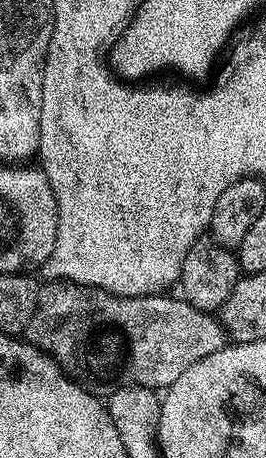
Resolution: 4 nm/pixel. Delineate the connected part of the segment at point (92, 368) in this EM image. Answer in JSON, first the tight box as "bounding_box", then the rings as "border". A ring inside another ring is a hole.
{"bounding_box":[24,283,228,395],"border":[[[68,283],[50,284],[54,285],[43,288],[38,294],[38,306],[24,330],[25,340],[46,356],[53,357],[71,378],[77,379],[95,394],[106,395],[115,387],[122,386],[167,389],[188,367],[227,346],[228,334],[221,320],[215,314],[192,307],[183,298],[174,299],[162,293],[121,299],[98,295],[93,301],[90,298],[93,296]]]}

